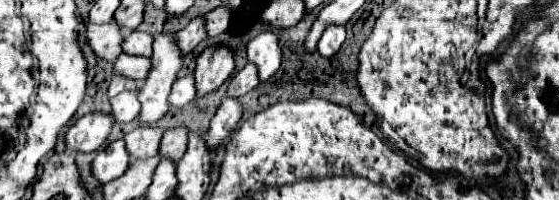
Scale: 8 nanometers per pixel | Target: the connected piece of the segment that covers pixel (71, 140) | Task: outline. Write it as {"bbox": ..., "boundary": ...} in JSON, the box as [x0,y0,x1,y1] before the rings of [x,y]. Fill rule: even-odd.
{"bbox":[67,110,113,152],"boundary":[[[93,110],[81,116],[67,132],[67,150],[91,152],[97,150],[113,128],[113,116],[101,110]]]}

